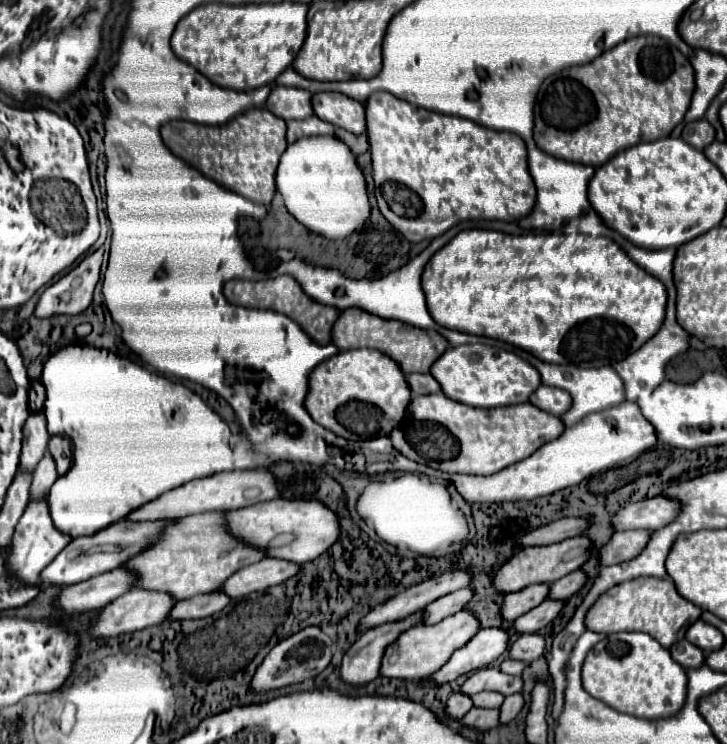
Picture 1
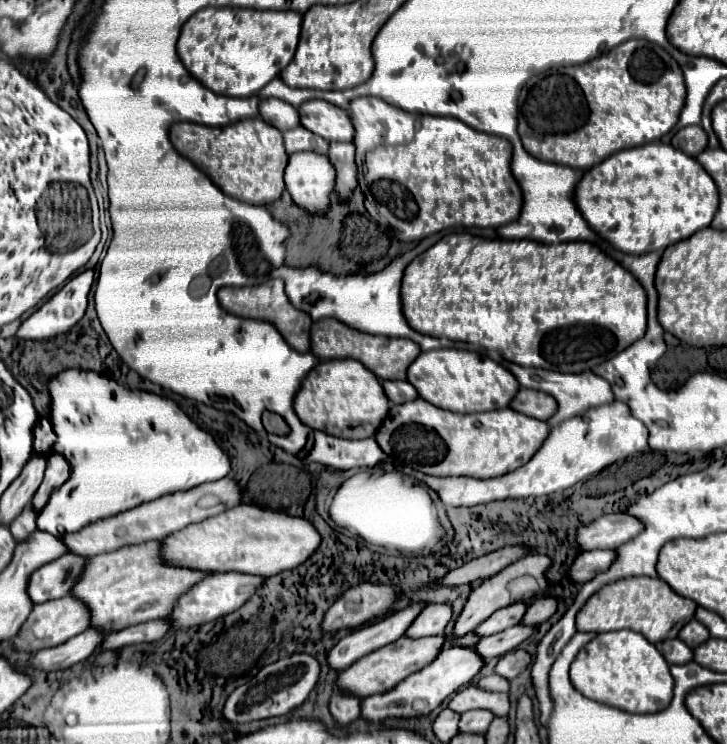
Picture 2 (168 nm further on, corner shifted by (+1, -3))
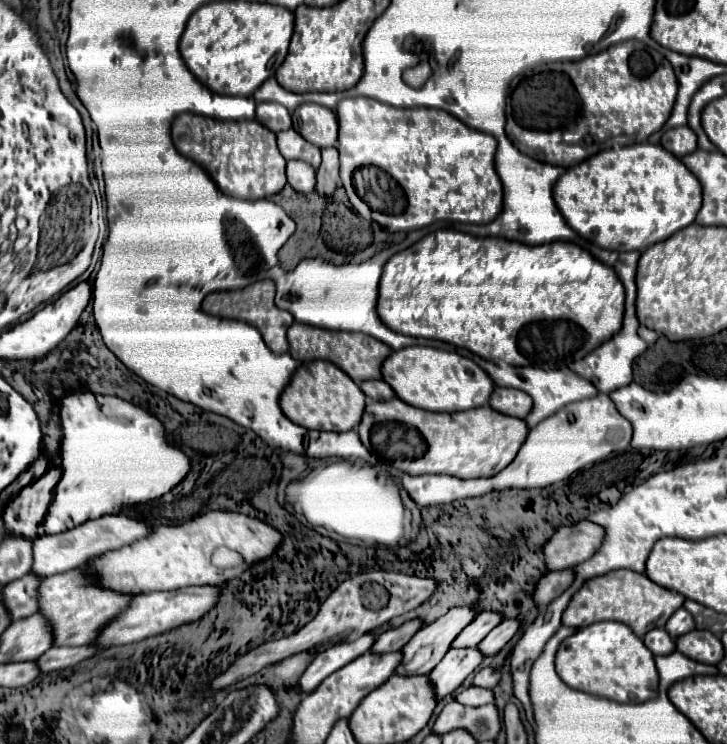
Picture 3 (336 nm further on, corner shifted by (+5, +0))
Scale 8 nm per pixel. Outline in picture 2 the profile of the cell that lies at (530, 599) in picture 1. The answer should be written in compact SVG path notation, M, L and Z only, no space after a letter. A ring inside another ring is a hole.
M515 602L513 606L505 606L501 610L497 610L493 616L489 616L477 630L475 634L479 638L483 636L491 636L491 634L497 634L497 632L503 632L511 626L517 626L521 622L521 616L525 614L527 610L527 604L525 602Z

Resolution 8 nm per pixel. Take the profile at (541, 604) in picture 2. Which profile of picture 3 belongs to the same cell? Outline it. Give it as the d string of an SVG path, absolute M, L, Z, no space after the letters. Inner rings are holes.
M505 619L501 625L497 625L477 647L487 655L495 655L499 649L503 649L503 645L517 633L517 629L521 627L519 619Z

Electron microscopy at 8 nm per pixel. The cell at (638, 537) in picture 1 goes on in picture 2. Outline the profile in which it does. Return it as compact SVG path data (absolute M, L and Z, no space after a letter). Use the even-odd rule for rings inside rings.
M591 550L591 552L579 554L573 560L573 564L569 566L565 578L569 582L583 584L589 578L597 576L599 572L605 572L613 564L613 558L615 558L615 552L613 550Z

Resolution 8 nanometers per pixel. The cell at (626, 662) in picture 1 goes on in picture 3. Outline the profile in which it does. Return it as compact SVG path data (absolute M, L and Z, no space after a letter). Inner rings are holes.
M617 621L593 623L593 627L583 627L565 639L557 651L555 667L569 687L617 703L645 703L659 693L659 673L653 653L645 647L641 637Z

